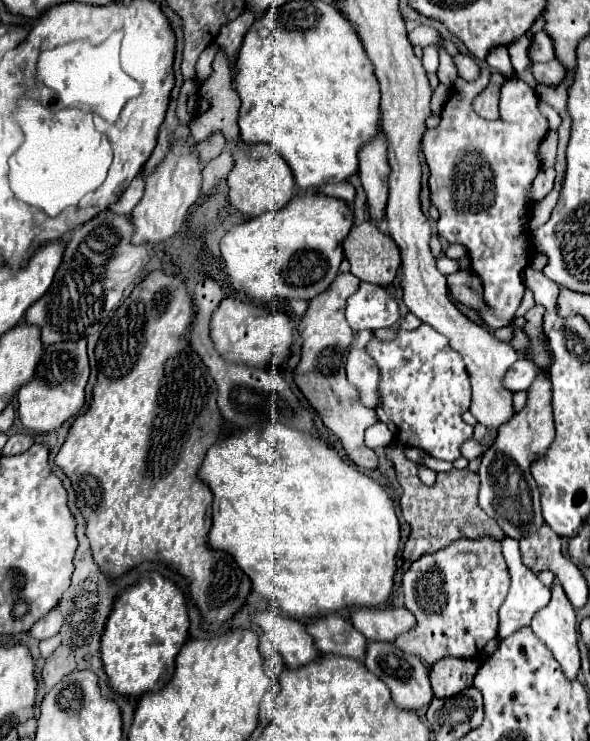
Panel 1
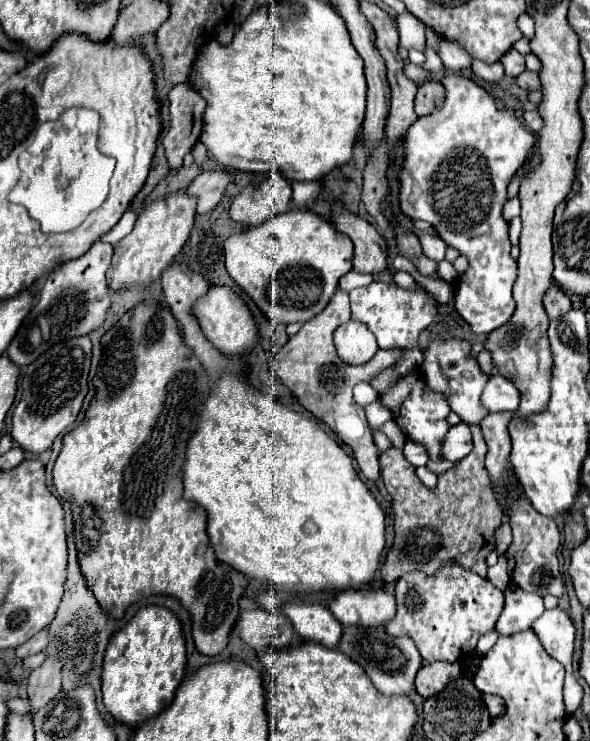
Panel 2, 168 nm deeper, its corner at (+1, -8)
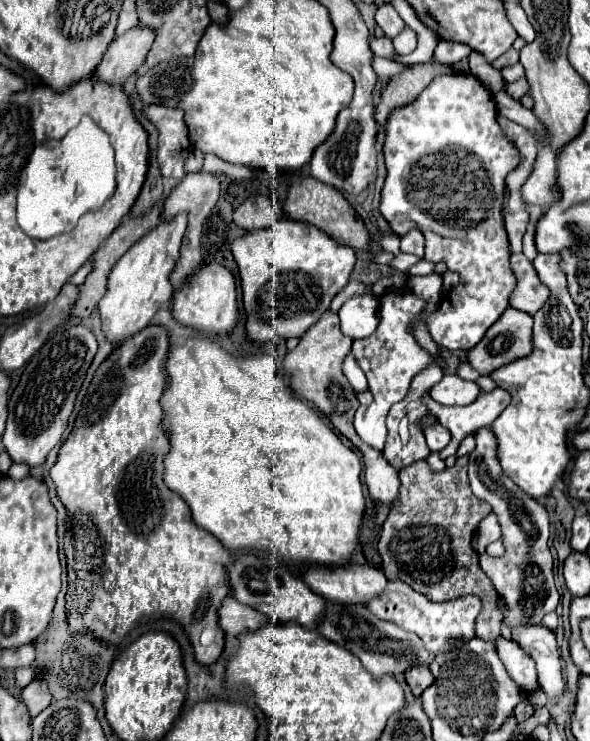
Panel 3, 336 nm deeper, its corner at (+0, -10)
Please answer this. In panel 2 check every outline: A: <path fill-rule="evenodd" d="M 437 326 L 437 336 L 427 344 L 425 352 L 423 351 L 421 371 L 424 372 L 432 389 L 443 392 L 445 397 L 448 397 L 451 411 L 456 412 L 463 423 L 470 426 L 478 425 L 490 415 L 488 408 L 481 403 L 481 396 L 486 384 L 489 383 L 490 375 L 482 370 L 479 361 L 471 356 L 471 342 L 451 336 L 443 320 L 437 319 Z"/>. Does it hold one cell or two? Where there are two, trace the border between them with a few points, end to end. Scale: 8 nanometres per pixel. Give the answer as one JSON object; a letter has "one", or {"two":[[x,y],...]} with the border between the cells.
{"A":"one"}

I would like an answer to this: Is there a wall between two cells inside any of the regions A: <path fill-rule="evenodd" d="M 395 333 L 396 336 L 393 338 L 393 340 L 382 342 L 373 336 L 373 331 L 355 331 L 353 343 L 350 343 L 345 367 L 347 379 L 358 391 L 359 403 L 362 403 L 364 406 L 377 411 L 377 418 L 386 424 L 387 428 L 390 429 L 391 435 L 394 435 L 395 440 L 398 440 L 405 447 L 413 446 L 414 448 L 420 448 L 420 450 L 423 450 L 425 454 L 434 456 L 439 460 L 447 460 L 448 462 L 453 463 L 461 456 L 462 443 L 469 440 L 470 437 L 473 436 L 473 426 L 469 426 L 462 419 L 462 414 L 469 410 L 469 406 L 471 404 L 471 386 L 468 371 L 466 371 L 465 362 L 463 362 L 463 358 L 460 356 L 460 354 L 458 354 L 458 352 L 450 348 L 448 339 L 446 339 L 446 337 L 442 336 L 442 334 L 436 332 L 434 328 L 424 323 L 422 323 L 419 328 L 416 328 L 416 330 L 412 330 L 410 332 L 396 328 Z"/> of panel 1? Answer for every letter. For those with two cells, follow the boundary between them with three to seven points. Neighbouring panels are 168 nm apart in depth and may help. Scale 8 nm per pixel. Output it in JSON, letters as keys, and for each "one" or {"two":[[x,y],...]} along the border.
{"A":{"two":[[373,336],[366,344],[366,350],[380,372],[380,405],[377,410]]}}

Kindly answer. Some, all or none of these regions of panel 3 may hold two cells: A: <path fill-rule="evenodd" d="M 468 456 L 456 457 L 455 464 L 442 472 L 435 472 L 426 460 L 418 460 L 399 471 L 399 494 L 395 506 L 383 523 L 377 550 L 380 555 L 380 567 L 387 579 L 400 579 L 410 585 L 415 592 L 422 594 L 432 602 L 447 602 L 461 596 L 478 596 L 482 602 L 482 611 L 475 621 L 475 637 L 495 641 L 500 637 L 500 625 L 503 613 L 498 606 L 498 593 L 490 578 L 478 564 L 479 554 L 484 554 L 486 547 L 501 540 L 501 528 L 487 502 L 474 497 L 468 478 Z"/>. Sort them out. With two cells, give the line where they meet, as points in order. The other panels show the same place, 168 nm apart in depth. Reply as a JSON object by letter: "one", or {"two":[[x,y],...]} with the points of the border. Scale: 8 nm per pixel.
{"A":{"two":[[491,513],[487,514],[477,524],[471,537],[470,545],[478,554]]}}

